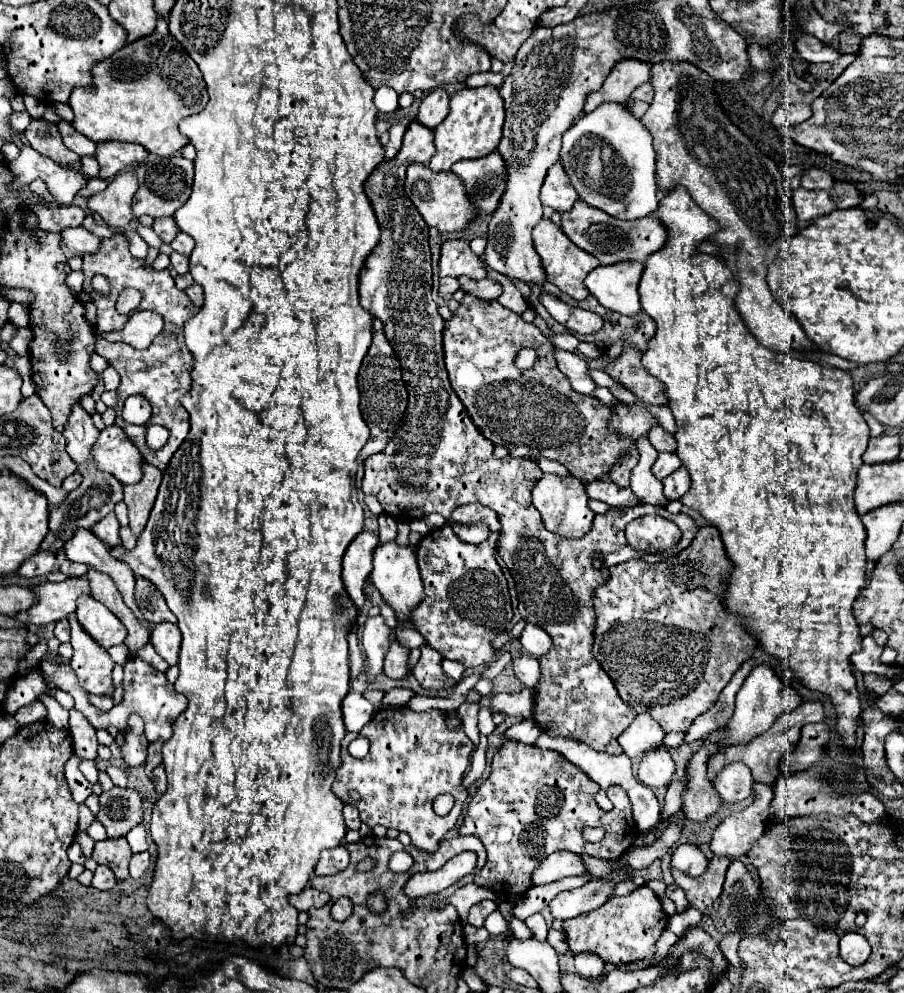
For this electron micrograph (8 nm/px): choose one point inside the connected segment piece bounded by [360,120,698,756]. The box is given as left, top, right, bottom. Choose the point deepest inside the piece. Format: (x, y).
(575, 699)

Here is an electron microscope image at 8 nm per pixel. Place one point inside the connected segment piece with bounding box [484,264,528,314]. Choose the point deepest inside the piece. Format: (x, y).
(511, 298)

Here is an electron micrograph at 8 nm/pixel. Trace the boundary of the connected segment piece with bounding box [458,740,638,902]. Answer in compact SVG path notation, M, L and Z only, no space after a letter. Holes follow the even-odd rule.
M506 740L502 744L502 748L494 754L492 772L490 772L488 780L478 786L476 794L472 796L472 800L468 804L464 822L458 828L458 834L476 834L482 840L486 854L488 854L484 868L480 870L480 874L474 876L474 884L494 890L502 902L516 902L534 886L532 884L534 868L538 868L544 862L544 858L556 850L582 852L582 854L606 858L606 860L620 858L630 848L630 844L634 844L634 840L638 836L628 794L620 786L610 786L606 790L606 795L612 800L613 808L610 812L604 812L596 804L596 798L594 798L598 792L600 792L600 786L586 772L582 772L580 768L570 764L556 750L542 750L534 744ZM584 826L594 826L594 828L602 826L606 834L598 844L588 844L582 838Z

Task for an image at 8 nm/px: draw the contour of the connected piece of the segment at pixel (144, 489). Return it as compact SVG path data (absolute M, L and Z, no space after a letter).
M144 462L144 476L138 484L124 486L124 502L128 506L130 516L130 528L138 536L148 520L148 514L152 510L152 504L158 494L158 486L162 480L162 472L148 462Z

